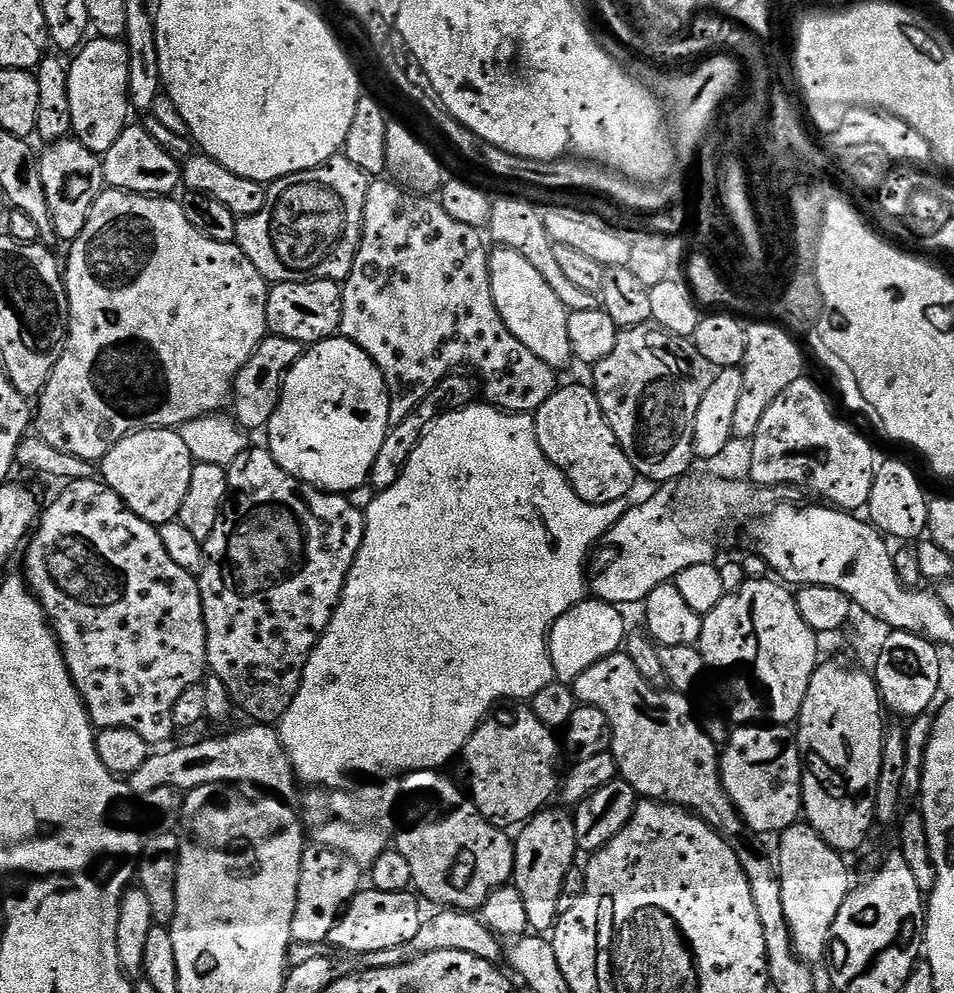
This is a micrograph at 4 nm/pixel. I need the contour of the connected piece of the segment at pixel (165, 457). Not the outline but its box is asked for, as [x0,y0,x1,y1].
[98,426,194,526]

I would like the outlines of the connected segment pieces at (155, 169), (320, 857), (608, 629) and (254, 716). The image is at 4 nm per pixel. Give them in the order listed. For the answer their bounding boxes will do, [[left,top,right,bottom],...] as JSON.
[[103,126,182,198],[292,847,361,945],[548,598,628,685],[198,446,364,725]]

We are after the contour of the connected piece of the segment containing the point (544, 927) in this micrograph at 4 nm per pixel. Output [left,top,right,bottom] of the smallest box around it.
[512,807,578,934]

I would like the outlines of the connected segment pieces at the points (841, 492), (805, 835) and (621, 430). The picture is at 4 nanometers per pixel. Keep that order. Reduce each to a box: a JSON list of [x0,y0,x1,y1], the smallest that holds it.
[[750,379,876,514],[774,822,850,966],[590,322,714,482]]

